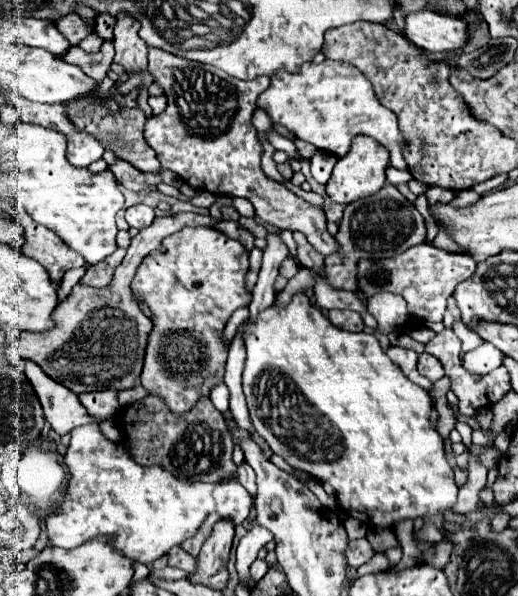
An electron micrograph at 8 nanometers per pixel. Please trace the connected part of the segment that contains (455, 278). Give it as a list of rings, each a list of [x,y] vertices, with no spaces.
[[[418,244],[410,250],[382,260],[360,260],[358,262],[358,290],[364,298],[370,298],[382,290],[400,294],[408,302],[408,322],[410,324],[428,324],[442,322],[446,312],[446,300],[452,296],[458,282],[474,274],[476,262],[466,254],[450,254],[432,244]]]

